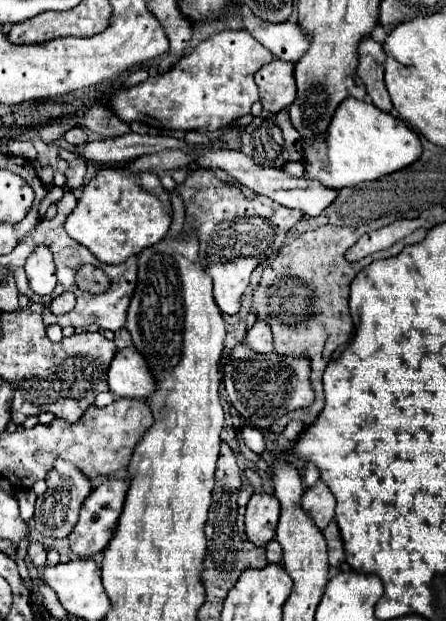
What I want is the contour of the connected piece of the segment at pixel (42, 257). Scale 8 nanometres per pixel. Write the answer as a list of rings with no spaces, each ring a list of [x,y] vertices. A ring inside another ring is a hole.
[[[38,248],[30,260],[26,262],[26,274],[30,280],[30,286],[36,294],[46,296],[54,290],[56,286],[56,268],[54,268],[54,260],[52,254],[45,248]]]

